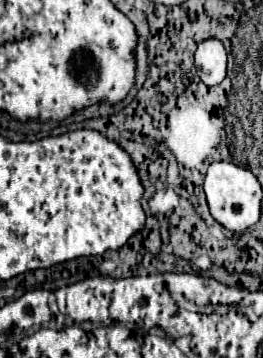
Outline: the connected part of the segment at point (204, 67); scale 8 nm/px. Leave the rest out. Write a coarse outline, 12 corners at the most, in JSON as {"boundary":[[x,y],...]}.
{"boundary":[[204,39],[194,53],[196,71],[212,87],[226,77],[226,49]]}

